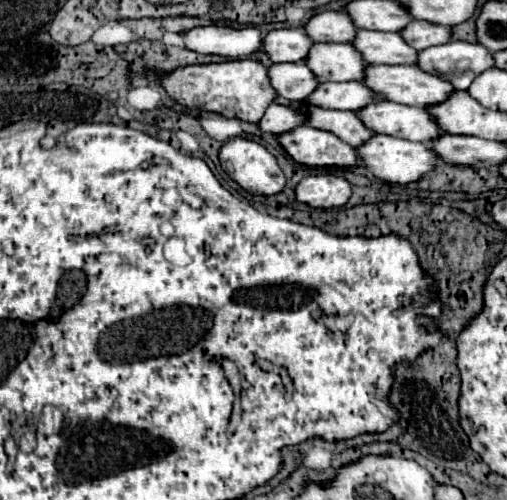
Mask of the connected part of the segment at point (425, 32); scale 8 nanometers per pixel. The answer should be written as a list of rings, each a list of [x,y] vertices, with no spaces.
[[[413,20],[405,30],[401,30],[401,36],[405,42],[409,42],[417,50],[425,50],[431,46],[447,44],[453,40],[453,30],[451,26],[441,26],[441,24],[431,24],[425,20]]]

